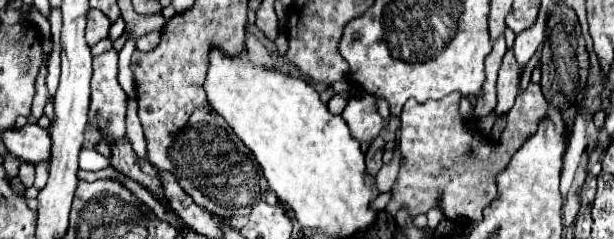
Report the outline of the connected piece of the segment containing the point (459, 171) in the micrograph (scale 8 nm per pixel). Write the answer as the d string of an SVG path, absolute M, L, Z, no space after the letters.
M531 82L525 90L519 90L501 140L493 142L473 128L467 128L463 116L459 114L461 96L463 94L453 92L447 98L425 104L411 98L403 106L403 134L399 138L401 170L391 188L391 200L385 208L387 214L395 216L399 210L407 210L409 216L415 218L439 206L447 220L479 222L483 208L491 204L497 194L495 174L499 174L521 144L537 132L537 126L543 118L547 118L549 108L539 82Z

